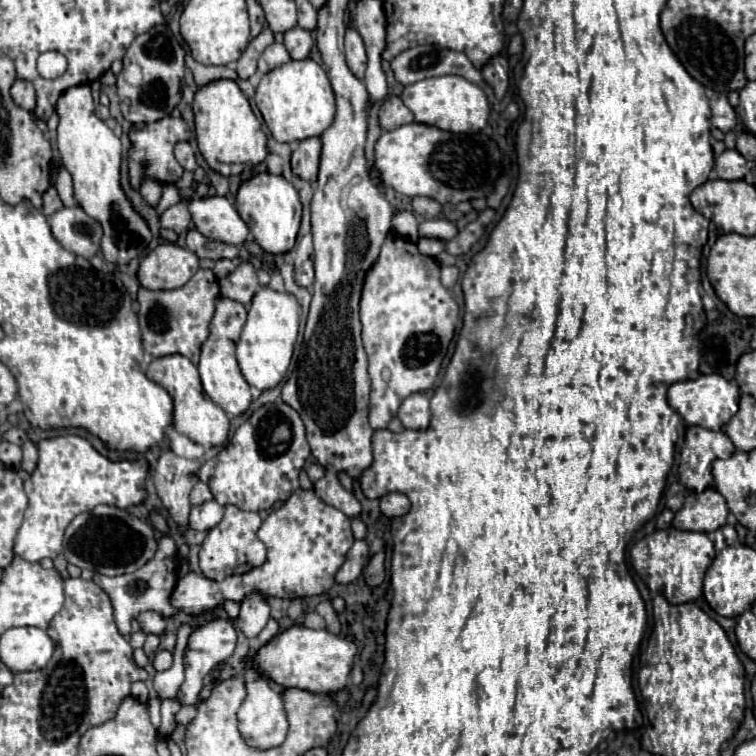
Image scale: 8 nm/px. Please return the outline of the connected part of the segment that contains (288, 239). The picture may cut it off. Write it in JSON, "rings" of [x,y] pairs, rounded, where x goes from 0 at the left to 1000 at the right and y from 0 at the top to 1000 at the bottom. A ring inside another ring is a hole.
{"rings":[[[357,229],[336,231],[333,237],[317,245],[312,258],[312,276],[315,284],[325,292],[331,308],[336,311],[336,319],[352,335],[370,337],[370,335],[381,335],[389,327],[399,290],[399,269],[394,253],[376,234]]]}

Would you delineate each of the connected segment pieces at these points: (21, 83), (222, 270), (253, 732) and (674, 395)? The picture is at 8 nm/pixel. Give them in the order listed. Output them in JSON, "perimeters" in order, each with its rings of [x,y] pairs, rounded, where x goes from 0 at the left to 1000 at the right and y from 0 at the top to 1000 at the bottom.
{"perimeters":[[[[21,104],[13,123],[16,123],[19,136],[24,136],[24,142],[29,142],[34,147],[42,147],[48,142],[48,118],[40,107]]],[[[291,343],[291,345],[286,345],[286,353],[283,353],[283,364],[286,364],[288,369],[294,369],[294,366],[304,364],[310,356],[312,356],[310,345],[304,345],[304,343]]],[[[328,880],[323,885],[323,903],[325,903],[325,925],[315,940],[315,964],[320,967],[320,972],[325,975],[325,980],[336,988],[365,988],[376,980],[378,967],[381,967],[381,954],[378,954],[378,943],[376,943],[376,933],[373,925],[368,919],[368,914],[362,914],[352,898],[344,893],[344,888],[333,880]]],[[[926,496],[918,504],[899,504],[886,509],[884,515],[884,533],[886,538],[902,549],[910,562],[926,562],[939,570],[952,570],[966,552],[976,544],[976,509],[968,509],[955,496]]]]}

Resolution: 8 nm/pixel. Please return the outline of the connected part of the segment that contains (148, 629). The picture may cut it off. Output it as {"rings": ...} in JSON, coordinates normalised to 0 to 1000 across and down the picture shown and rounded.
{"rings":[[[193,808],[183,816],[183,824],[188,829],[188,835],[196,840],[196,837],[204,837],[204,840],[217,840],[220,835],[220,821],[209,813],[209,811],[201,811],[201,808]]]}

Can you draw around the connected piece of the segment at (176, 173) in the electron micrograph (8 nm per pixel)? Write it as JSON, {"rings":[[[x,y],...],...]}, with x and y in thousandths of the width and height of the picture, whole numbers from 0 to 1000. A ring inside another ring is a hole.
{"rings":[[[217,155],[212,160],[204,163],[190,163],[190,165],[180,165],[172,173],[172,187],[175,187],[175,197],[172,197],[172,242],[175,247],[185,247],[185,239],[198,231],[201,237],[212,239],[212,242],[230,242],[241,234],[243,224],[238,221],[238,216],[230,210],[230,192],[235,187],[249,187],[251,184],[251,171],[246,165],[243,157],[230,157],[230,155]],[[188,213],[196,213],[196,221],[188,224]]]}

